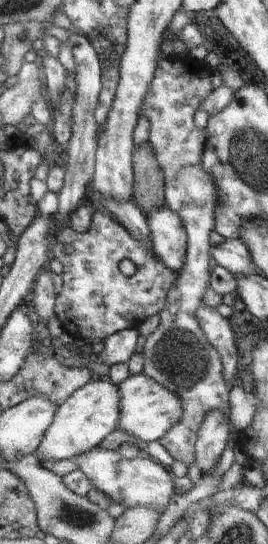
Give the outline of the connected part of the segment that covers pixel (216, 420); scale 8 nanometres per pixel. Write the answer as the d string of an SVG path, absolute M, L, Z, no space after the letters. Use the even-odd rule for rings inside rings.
M209 410L200 423L195 442L195 461L202 475L211 472L231 436L229 418L220 410Z

